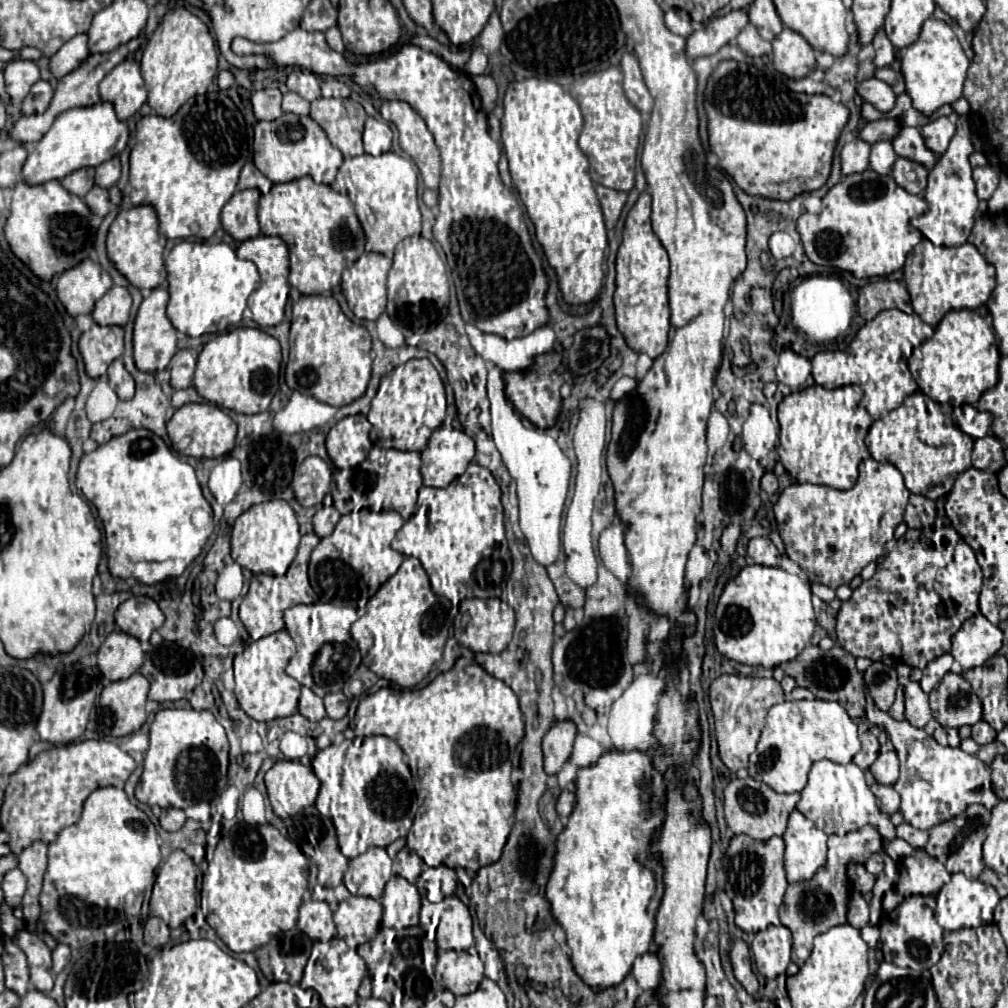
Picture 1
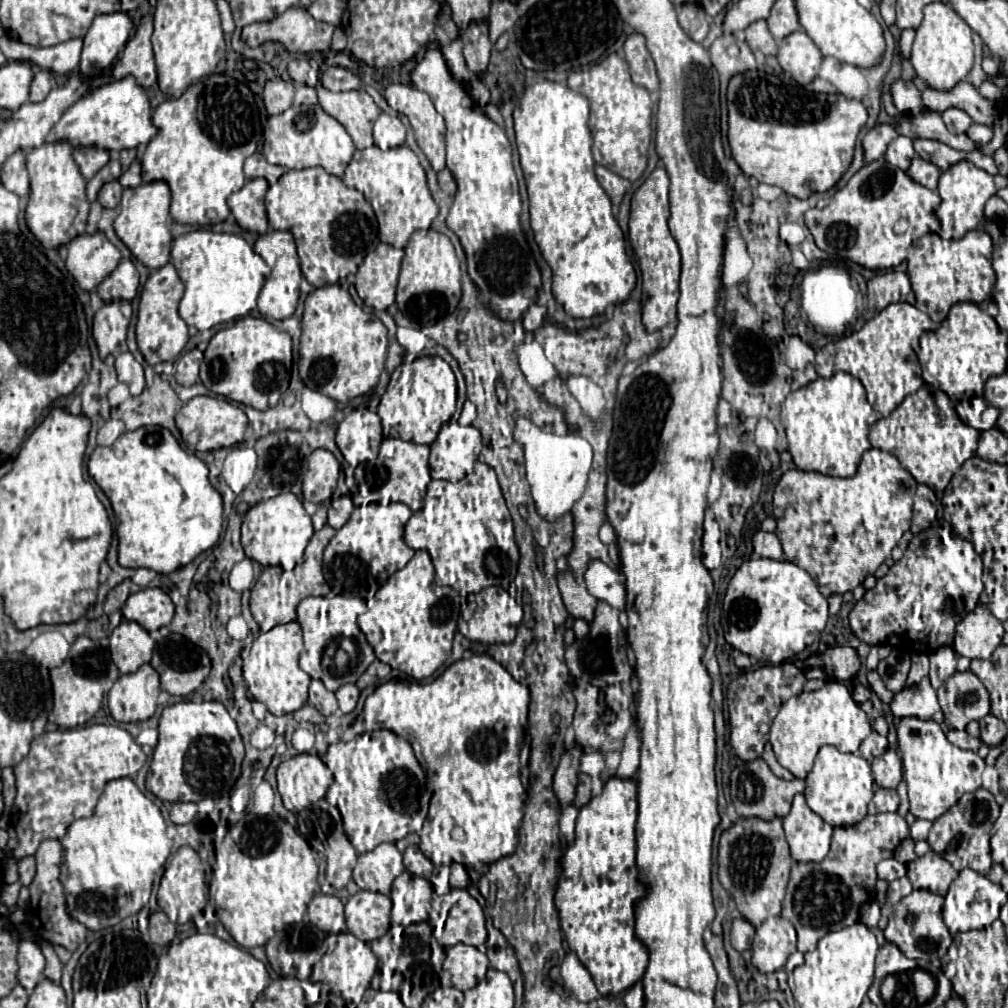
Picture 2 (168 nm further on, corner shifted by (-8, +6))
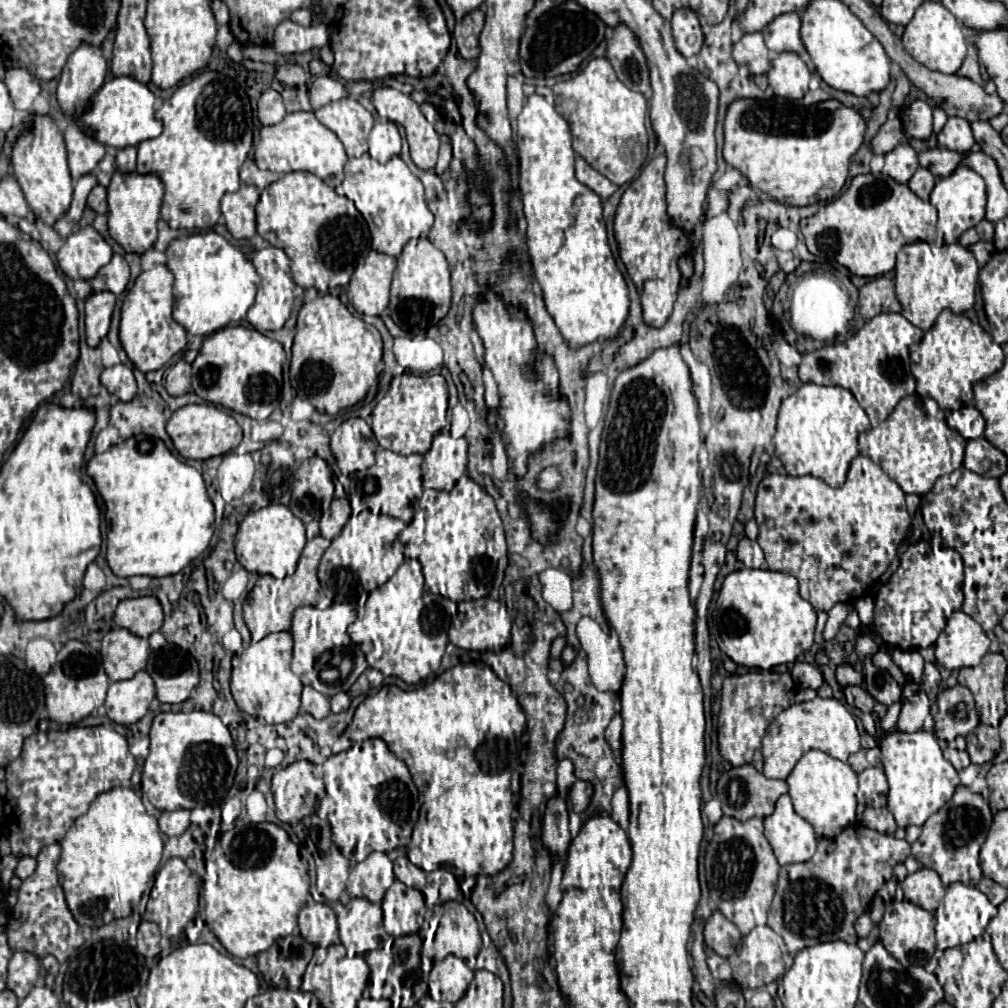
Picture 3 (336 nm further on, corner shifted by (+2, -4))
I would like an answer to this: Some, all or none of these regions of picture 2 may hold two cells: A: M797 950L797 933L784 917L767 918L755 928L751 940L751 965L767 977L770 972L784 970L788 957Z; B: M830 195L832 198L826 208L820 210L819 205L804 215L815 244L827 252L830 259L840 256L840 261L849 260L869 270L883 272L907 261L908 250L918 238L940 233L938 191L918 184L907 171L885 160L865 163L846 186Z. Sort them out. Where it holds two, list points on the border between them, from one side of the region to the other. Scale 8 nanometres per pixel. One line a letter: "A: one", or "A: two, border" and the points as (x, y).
A: one
B: one

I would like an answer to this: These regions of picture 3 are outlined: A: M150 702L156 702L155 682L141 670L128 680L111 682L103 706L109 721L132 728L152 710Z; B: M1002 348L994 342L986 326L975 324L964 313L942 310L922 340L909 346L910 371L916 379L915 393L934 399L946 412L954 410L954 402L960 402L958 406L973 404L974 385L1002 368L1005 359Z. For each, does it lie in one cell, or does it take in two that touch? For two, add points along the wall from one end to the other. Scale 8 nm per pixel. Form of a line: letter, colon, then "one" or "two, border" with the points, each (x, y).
A: one
B: one

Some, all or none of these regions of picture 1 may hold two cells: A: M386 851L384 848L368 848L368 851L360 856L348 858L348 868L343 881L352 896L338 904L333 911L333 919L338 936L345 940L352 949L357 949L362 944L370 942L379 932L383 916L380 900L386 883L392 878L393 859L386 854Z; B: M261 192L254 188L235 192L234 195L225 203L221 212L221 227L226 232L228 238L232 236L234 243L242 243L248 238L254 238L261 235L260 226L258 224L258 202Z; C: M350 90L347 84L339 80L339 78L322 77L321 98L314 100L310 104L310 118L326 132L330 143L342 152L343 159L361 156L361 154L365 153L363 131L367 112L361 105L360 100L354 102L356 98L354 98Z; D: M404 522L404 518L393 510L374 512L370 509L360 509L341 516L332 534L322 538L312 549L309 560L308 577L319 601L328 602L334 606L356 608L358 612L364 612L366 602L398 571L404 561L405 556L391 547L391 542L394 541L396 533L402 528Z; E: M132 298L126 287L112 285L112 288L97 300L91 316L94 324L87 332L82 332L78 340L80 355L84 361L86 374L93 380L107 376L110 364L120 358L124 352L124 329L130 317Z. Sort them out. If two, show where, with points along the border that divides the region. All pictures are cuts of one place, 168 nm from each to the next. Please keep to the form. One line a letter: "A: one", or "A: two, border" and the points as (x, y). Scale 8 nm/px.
A: two, border (352, 896), (364, 895), (379, 901)
B: one
C: two, border (352, 96), (343, 98), (321, 97)
D: one
E: two, border (94, 323), (100, 325), (119, 325), (122, 327)

